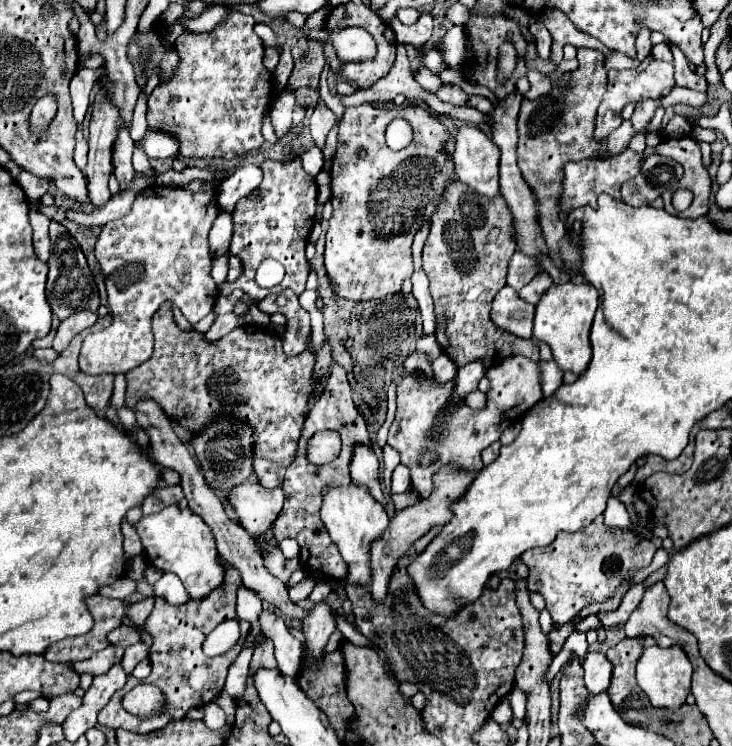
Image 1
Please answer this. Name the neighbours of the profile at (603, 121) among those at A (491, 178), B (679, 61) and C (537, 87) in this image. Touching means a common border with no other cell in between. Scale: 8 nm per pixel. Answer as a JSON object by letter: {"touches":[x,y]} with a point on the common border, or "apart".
{"A":"apart","B":{"touches":[672,73]},"C":"apart"}

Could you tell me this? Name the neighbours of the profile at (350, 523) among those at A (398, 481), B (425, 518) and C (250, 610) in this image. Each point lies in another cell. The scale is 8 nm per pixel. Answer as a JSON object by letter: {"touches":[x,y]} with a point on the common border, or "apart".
{"A":"apart","B":{"touches":[370,551]},"C":"apart"}

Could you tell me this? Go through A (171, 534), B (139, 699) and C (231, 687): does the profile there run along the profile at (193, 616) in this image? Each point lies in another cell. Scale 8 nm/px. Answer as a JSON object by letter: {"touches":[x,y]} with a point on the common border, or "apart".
{"A":{"touches":[214,589]},"B":{"touches":[149,714]},"C":{"touches":[229,668]}}

